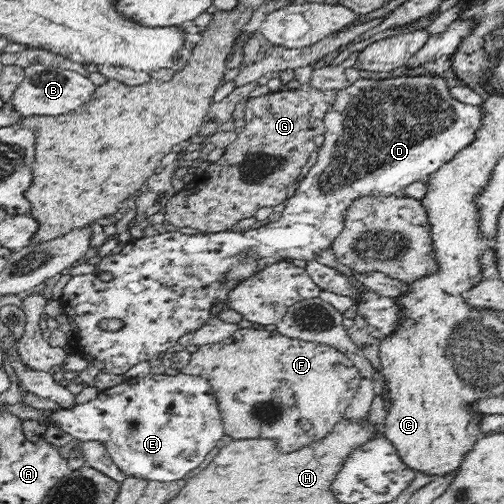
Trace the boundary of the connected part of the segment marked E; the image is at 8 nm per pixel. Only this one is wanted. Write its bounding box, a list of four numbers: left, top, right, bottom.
[43,372,224,482]

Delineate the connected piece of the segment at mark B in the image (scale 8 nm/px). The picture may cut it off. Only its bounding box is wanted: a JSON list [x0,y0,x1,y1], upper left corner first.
[10,64,96,116]

